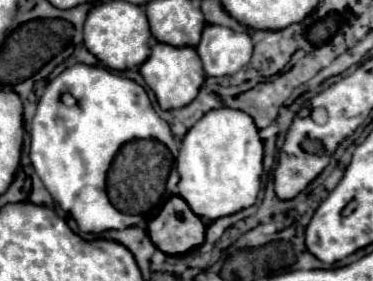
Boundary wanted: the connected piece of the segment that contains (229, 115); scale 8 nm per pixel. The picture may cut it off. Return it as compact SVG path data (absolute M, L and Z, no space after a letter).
M220 107L208 111L182 139L178 155L180 197L206 219L238 213L256 203L262 175L262 141L250 115Z

